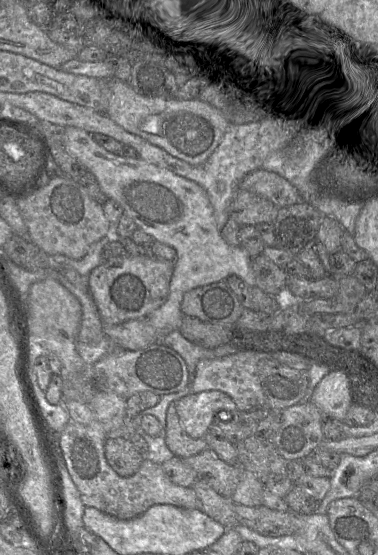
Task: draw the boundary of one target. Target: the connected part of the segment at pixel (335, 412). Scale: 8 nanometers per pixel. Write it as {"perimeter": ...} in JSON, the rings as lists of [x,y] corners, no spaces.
{"perimeter":[[[329,371],[314,388],[310,402],[322,413],[344,421],[352,404],[350,385],[346,376],[340,371]]]}

